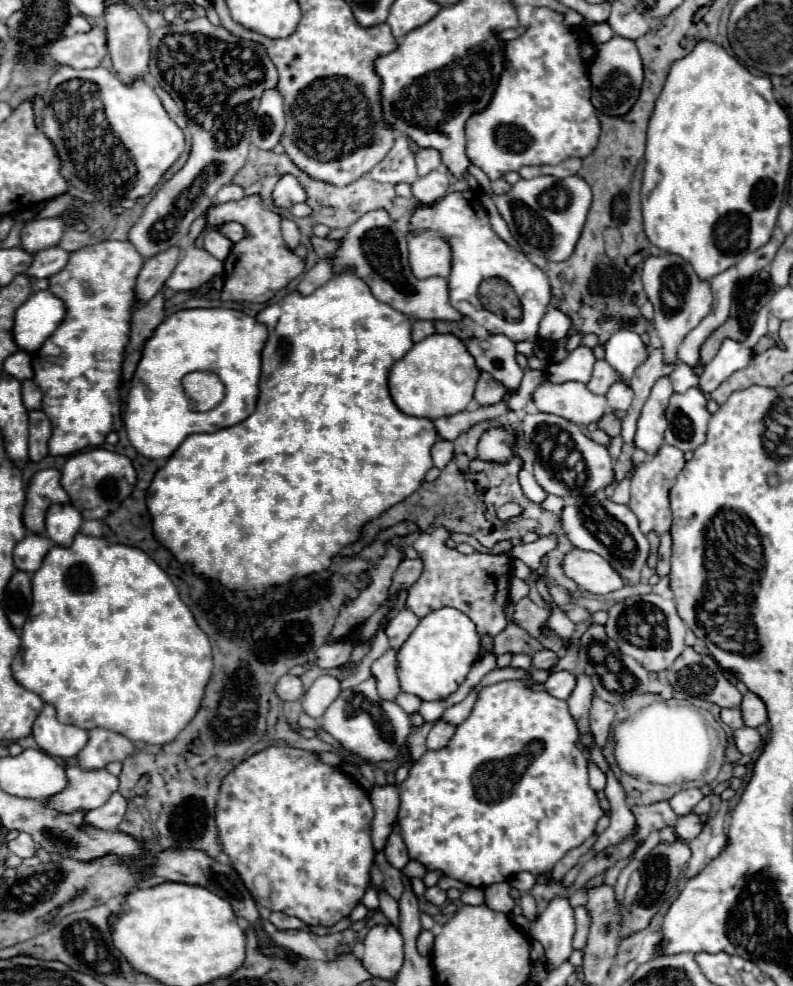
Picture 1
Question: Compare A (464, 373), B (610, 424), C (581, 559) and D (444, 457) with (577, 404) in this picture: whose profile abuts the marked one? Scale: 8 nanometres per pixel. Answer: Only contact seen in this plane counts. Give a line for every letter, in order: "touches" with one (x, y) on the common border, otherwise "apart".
A: apart
B: touches (602, 415)
C: apart
D: apart

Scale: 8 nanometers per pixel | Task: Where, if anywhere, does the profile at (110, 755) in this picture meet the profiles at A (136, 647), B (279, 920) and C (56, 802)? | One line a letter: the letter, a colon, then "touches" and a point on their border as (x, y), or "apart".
A: touches (114, 731)
B: apart
C: touches (90, 768)

